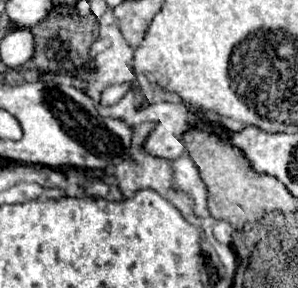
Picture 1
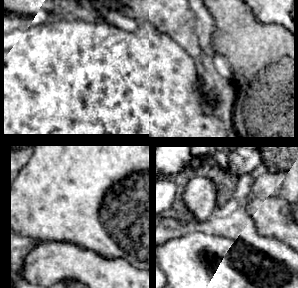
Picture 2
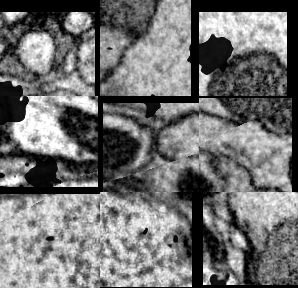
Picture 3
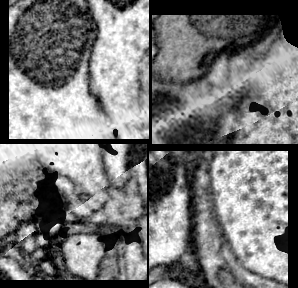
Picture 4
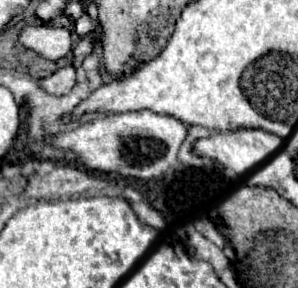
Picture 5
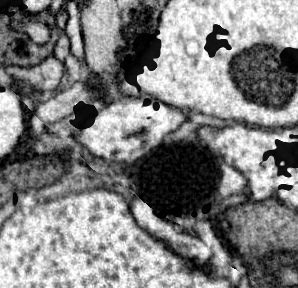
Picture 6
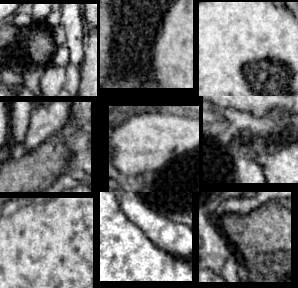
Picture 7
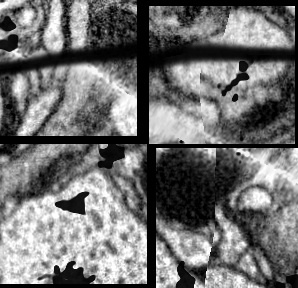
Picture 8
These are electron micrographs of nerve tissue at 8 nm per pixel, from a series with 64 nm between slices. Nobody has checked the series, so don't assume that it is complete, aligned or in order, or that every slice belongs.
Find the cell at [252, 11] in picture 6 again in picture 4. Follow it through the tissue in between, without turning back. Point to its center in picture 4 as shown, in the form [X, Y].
[24, 70]

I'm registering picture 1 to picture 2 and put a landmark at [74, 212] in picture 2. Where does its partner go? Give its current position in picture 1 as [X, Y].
[201, 71]

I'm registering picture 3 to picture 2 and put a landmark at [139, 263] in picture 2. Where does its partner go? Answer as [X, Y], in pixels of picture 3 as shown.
[273, 128]

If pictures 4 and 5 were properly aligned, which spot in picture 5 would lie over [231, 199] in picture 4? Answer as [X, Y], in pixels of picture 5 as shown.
[84, 213]

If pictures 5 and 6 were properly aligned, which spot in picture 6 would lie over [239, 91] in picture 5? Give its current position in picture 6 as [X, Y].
[225, 80]

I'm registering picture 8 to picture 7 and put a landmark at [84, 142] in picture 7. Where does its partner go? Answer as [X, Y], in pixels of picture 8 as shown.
[84, 122]

